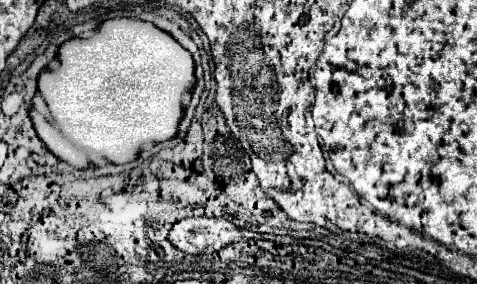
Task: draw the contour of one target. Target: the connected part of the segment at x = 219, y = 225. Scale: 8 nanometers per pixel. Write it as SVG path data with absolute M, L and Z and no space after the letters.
M188 217L172 225L168 241L184 253L200 255L220 251L222 247L244 241L244 239L262 239L266 235L238 229L226 219L208 219L208 217Z

